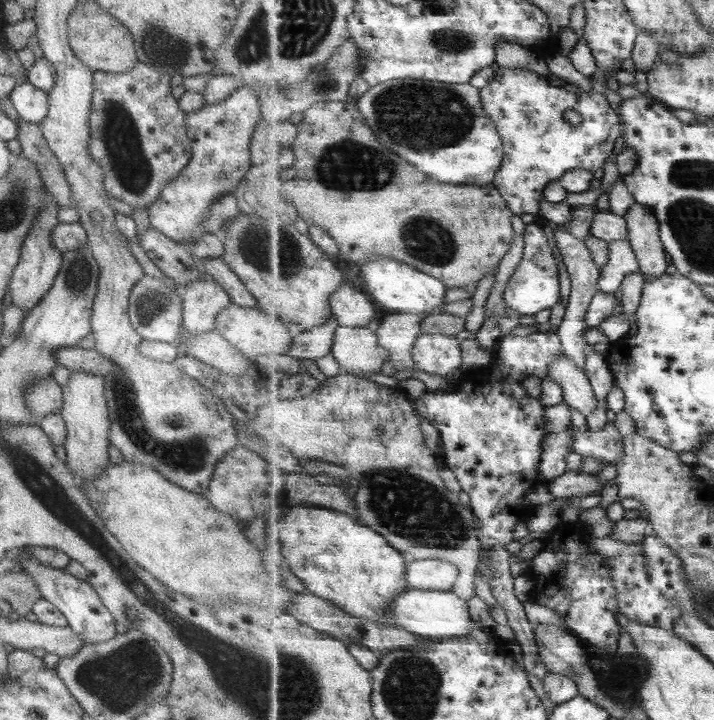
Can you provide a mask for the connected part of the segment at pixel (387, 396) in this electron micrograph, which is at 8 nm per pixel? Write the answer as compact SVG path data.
M341 371L336 377L322 382L317 394L305 398L284 399L257 408L255 419L247 423L249 434L257 434L266 443L285 445L295 458L310 458L343 467L349 474L352 497L358 510L357 519L372 527L397 550L411 554L414 560L443 559L456 564L460 578L453 589L466 601L476 594L473 588L475 572L479 569L482 541L475 529L472 507L461 504L458 494L451 492L435 466L437 455L428 447L421 428L421 414L416 403L400 388L388 388L365 378Z

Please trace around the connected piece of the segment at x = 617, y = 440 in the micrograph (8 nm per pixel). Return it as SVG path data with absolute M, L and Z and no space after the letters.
M609 420L605 428L602 431L595 432L587 430L586 432L578 432L573 430L571 426L571 432L574 434L574 440L572 440L572 445L574 446L574 451L577 451L583 456L592 456L593 458L601 460L606 460L610 464L617 464L620 458L623 458L625 454L625 442L623 442L623 436L619 434L619 430L615 428L615 424Z

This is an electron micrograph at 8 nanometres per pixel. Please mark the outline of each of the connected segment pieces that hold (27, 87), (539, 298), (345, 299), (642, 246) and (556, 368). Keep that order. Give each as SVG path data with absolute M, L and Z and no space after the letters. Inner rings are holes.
M26 80L19 81L9 93L13 108L24 121L38 125L48 111L48 94L44 90L29 84Z
M534 221L527 224L523 235L525 239L524 257L508 282L504 300L507 306L516 310L519 315L534 315L563 302L561 300L561 280L559 280L561 272L559 272L559 262L553 254L547 233L539 223Z
M342 284L331 295L333 314L338 326L363 328L371 324L377 314L371 296L358 288Z
M635 201L624 217L630 232L628 240L640 262L639 273L646 278L646 282L671 271L672 265L667 262L668 252L665 250L660 235L660 222L654 210Z
M561 352L549 365L549 378L563 388L565 403L570 408L579 411L585 418L597 411L599 399L586 371L577 367L577 363L569 359L565 352Z

